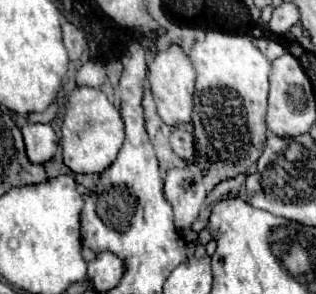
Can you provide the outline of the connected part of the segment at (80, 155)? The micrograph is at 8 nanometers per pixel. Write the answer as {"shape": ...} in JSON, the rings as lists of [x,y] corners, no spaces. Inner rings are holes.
{"shape":[[[77,86],[67,98],[65,120],[61,126],[61,148],[65,166],[73,172],[99,174],[113,164],[123,140],[125,132],[119,110],[107,100],[107,96],[99,88]]]}

